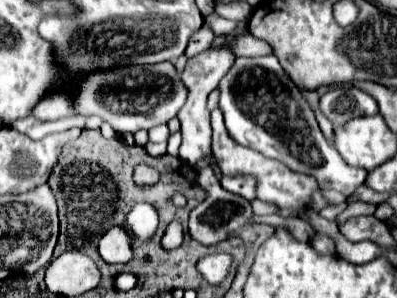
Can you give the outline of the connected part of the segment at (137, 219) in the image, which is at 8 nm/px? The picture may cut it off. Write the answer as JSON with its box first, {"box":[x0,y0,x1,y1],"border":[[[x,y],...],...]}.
{"box":[125,202,159,242],"border":[[[137,202],[127,214],[125,224],[133,232],[133,236],[141,242],[149,242],[159,226],[159,214],[157,210],[147,202]]]}

